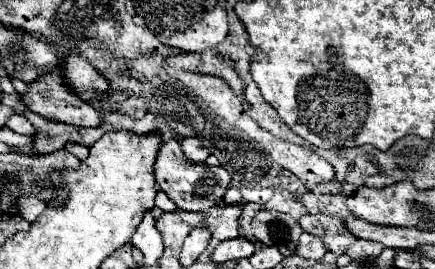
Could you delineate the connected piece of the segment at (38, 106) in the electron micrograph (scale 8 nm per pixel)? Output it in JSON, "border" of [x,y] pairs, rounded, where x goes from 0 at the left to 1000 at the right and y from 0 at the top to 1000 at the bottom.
{"border":[[[138,271],[87,286],[64,323],[64,346],[51,353],[51,368],[69,413],[120,450],[143,450],[161,472],[234,465],[230,420],[175,346],[166,346],[161,316],[147,309]]]}

